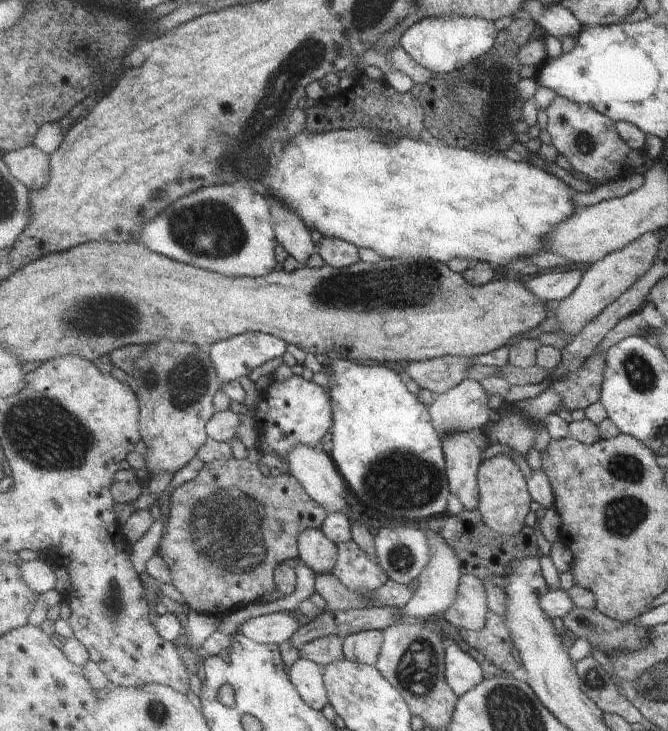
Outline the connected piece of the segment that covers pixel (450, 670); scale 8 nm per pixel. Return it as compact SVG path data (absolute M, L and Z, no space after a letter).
M457 644L448 646L445 652L447 682L458 697L484 681L481 664L473 656L463 652Z

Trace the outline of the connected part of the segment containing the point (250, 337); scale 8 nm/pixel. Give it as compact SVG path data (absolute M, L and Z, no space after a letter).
M248 332L217 341L208 347L222 383L247 377L257 366L287 357L287 341L264 332Z

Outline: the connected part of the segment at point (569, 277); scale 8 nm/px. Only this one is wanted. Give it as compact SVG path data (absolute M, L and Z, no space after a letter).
M576 269L567 270L567 272L551 271L529 279L524 285L529 287L541 300L548 303L560 301L569 296L579 284L581 277L581 272Z

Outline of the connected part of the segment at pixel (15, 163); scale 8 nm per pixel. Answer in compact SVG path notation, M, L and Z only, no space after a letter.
M31 145L16 151L9 151L3 160L11 169L13 176L30 190L46 186L52 169L50 155L38 146Z

